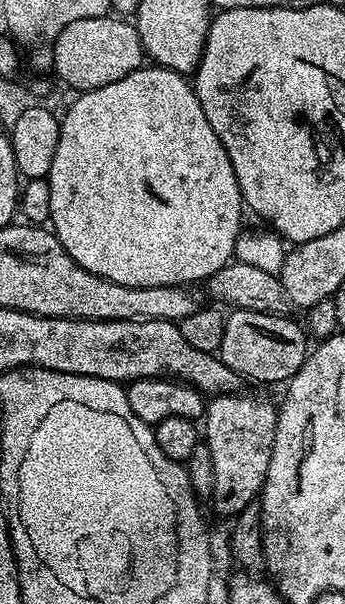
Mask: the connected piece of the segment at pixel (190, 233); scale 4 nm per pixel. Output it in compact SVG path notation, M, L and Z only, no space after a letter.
M143 65L112 84L81 92L77 98L79 99L67 109L66 116L61 116L56 157L52 157L52 169L48 176L52 189L49 226L62 248L72 257L72 261L88 269L88 273L96 273L96 277L104 277L108 281L116 281L116 285L129 287L198 285L209 279L210 275L220 270L224 264L231 262L234 259L236 237L244 226L242 190L236 181L232 161L220 137L216 137L216 129L208 125L208 117L204 117L204 109L200 109L200 101L196 97L191 80L181 71L157 65Z

